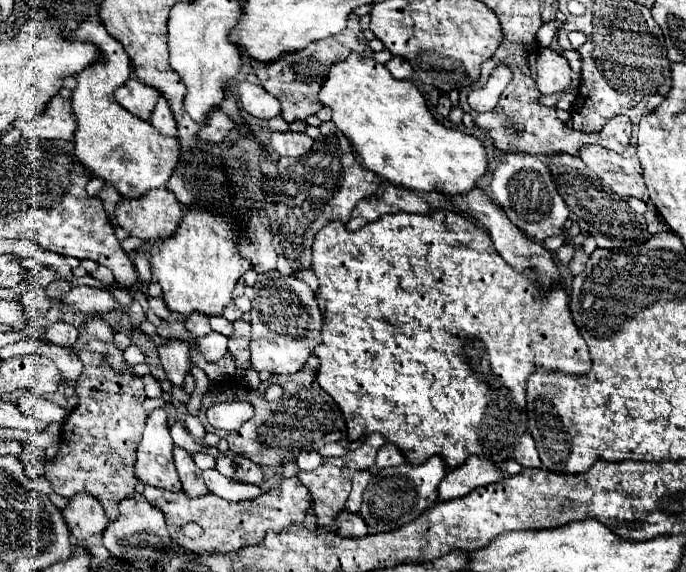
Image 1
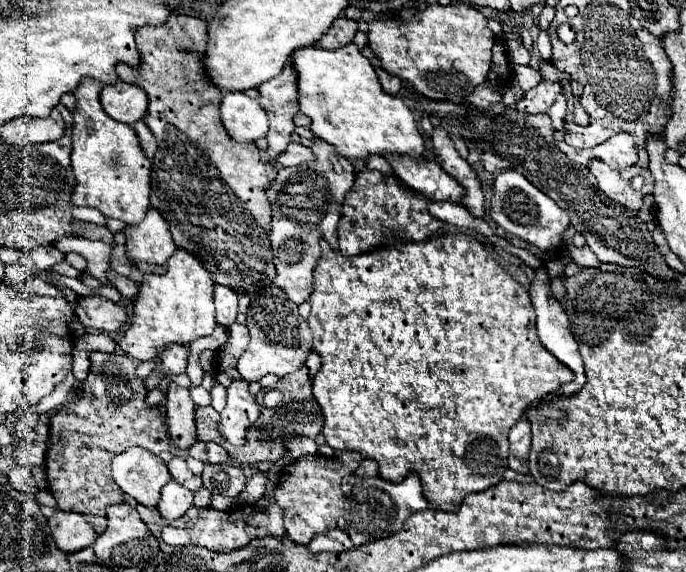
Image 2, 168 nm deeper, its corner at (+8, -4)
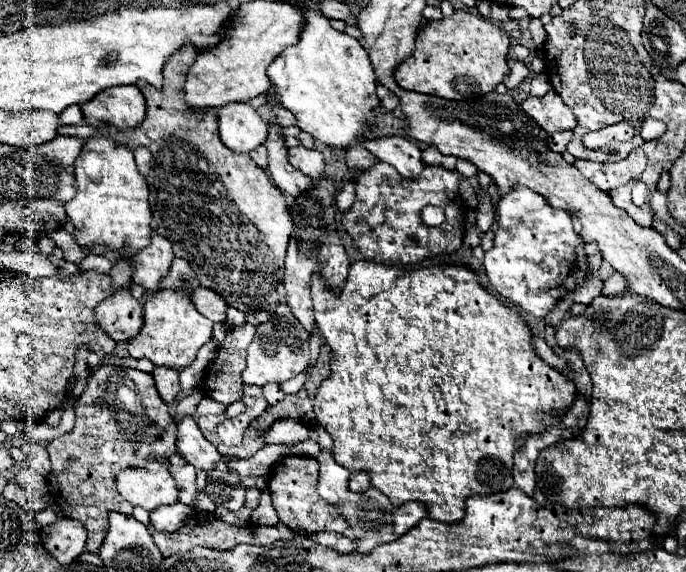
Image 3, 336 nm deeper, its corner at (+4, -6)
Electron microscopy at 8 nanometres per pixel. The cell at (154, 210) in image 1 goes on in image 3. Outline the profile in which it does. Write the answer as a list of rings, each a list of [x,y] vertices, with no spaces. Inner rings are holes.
[[[152,232],[152,242],[144,252],[138,252],[138,256],[132,256],[136,260],[134,270],[134,284],[142,286],[148,292],[160,290],[160,280],[170,272],[170,264],[174,260],[172,244],[164,238]]]

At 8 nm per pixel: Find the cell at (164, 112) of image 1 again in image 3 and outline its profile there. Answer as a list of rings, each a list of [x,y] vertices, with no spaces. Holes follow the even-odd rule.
[[[136,148],[134,150],[134,160],[136,160],[138,172],[142,176],[146,176],[146,172],[150,170],[150,150],[148,148]]]

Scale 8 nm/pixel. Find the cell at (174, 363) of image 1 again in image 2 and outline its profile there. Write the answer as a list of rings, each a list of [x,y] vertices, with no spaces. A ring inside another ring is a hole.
[[[168,382],[166,394],[166,416],[170,424],[170,438],[180,448],[188,448],[196,442],[196,428],[194,428],[194,402],[188,390],[182,390],[178,384]]]

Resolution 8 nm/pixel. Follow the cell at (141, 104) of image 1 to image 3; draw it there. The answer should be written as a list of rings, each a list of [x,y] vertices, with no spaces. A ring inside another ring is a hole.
[[[114,86],[82,106],[84,122],[90,126],[110,124],[116,130],[136,128],[146,112],[142,92],[136,86]]]

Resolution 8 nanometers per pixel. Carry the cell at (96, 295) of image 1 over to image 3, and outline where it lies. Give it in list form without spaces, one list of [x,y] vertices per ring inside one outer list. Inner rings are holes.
[[[118,290],[96,308],[98,326],[112,336],[116,342],[128,342],[138,336],[144,324],[142,304],[128,292]]]

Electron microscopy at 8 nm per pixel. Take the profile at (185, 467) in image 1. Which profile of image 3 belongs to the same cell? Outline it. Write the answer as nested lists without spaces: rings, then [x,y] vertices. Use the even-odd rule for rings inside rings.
[[[176,502],[172,506],[162,506],[150,512],[148,528],[154,528],[158,532],[176,532],[180,526],[186,524],[190,514],[192,514],[192,508],[182,502]]]

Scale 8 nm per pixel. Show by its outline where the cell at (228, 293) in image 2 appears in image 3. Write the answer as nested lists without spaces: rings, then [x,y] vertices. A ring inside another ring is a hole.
[[[198,286],[190,292],[190,300],[198,308],[198,312],[202,316],[206,316],[208,320],[212,320],[212,322],[224,322],[226,320],[228,304],[216,292],[212,292],[204,286]]]

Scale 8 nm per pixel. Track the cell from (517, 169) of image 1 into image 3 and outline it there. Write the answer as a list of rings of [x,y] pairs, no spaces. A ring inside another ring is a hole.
[[[516,186],[512,192],[502,196],[496,210],[498,210],[498,230],[494,238],[494,248],[488,250],[482,260],[482,270],[488,276],[488,286],[498,296],[510,300],[526,314],[534,318],[544,318],[560,300],[564,300],[570,292],[576,290],[578,284],[582,284],[588,278],[590,268],[584,252],[584,242],[574,232],[568,212],[548,206],[546,200],[542,200],[542,196],[538,196],[526,186]]]

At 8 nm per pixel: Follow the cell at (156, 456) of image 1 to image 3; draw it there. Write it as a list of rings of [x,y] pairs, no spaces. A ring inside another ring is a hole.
[[[152,462],[144,468],[126,468],[116,480],[118,492],[132,506],[140,506],[148,512],[158,506],[168,506],[178,500],[178,490],[172,474],[164,464]]]

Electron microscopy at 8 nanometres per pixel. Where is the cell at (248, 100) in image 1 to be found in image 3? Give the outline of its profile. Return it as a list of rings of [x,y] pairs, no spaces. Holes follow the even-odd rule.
[[[228,104],[218,110],[220,138],[232,152],[252,152],[264,144],[268,136],[268,124],[248,104]]]

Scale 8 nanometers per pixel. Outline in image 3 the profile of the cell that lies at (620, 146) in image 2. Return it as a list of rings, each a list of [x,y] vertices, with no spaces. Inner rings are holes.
[[[634,150],[626,160],[614,162],[614,164],[602,164],[602,162],[588,162],[588,160],[576,160],[574,166],[586,174],[586,178],[602,188],[604,192],[610,192],[634,178],[638,178],[646,168],[646,156],[640,150]]]

